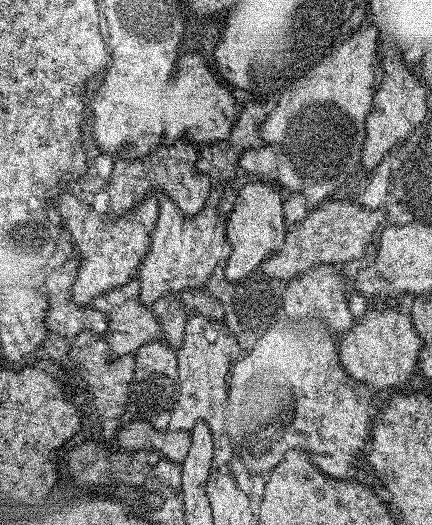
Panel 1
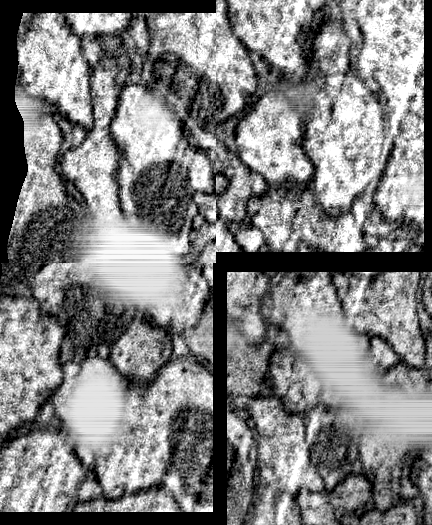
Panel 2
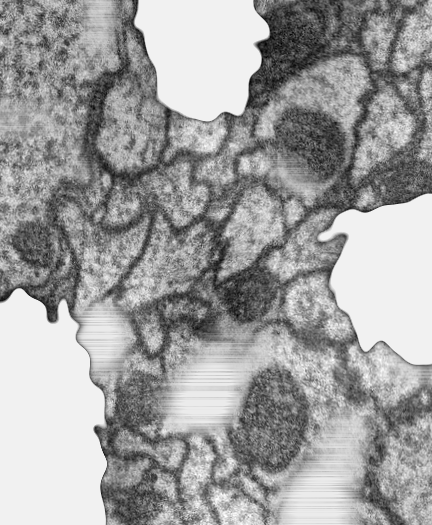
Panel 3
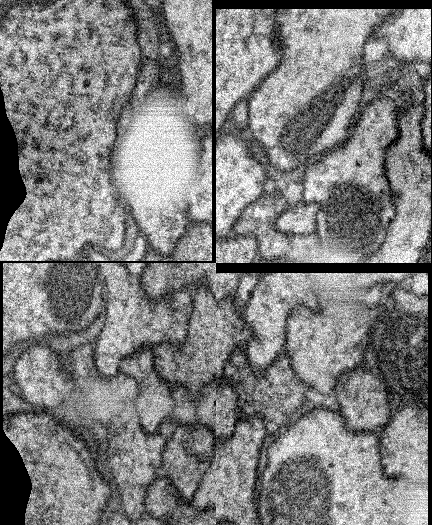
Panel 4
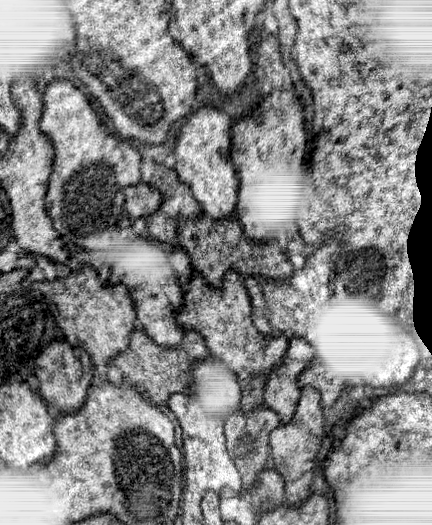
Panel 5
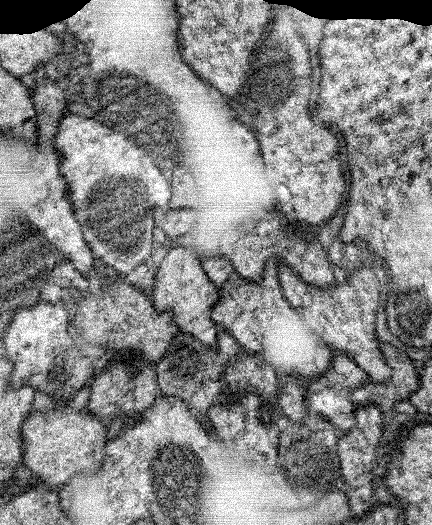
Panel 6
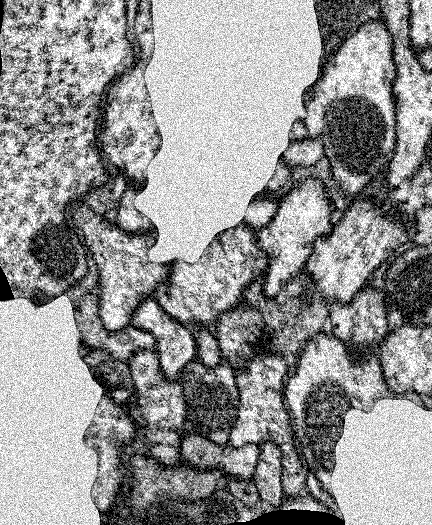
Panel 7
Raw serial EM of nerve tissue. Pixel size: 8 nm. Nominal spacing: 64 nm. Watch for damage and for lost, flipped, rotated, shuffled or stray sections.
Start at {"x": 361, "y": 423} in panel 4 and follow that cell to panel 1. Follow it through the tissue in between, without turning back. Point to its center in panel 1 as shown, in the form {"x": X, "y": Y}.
{"x": 318, "y": 292}

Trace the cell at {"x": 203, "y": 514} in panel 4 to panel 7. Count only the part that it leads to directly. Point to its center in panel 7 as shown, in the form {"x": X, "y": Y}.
{"x": 198, "y": 451}

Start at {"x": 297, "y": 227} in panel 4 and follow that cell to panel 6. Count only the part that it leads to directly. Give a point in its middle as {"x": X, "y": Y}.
{"x": 174, "y": 223}

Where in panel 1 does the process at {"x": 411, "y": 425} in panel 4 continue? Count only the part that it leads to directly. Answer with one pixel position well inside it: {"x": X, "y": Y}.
{"x": 382, "y": 347}

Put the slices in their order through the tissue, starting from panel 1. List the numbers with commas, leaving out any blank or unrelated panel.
1, 3, 6, 7, 2, 5, 4

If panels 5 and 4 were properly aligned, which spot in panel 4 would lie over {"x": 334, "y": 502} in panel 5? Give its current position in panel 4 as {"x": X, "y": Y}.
{"x": 99, "y": 514}

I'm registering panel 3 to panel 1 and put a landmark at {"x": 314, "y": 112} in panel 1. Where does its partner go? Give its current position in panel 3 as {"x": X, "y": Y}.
{"x": 302, "y": 110}

